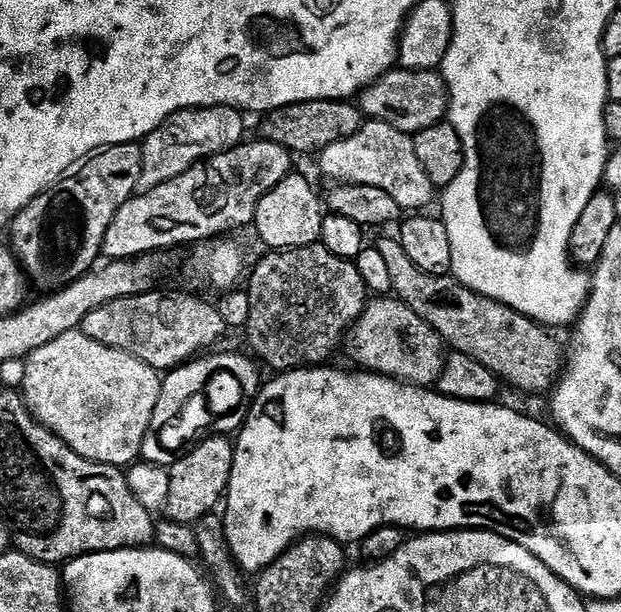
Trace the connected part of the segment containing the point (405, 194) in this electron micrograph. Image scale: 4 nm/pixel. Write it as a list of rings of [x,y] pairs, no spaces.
[[[367,120],[362,129],[356,131],[356,135],[332,143],[332,147],[322,150],[320,160],[322,173],[328,180],[339,186],[367,185],[380,188],[392,195],[404,211],[425,210],[422,208],[436,192],[436,186],[416,155],[414,137],[383,121]]]

